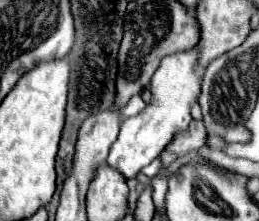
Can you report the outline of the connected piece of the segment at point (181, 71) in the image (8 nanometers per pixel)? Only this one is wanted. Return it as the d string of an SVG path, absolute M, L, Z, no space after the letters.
M195 46L189 52L163 58L161 66L157 68L151 80L151 92L153 92L151 104L147 104L147 108L139 116L121 122L121 132L113 142L105 164L117 170L119 174L123 174L125 180L135 178L143 166L151 164L159 156L159 152L171 142L175 132L189 126L191 122L189 106L191 102L197 102L197 96L201 92L201 72L197 70L197 56L199 48Z

